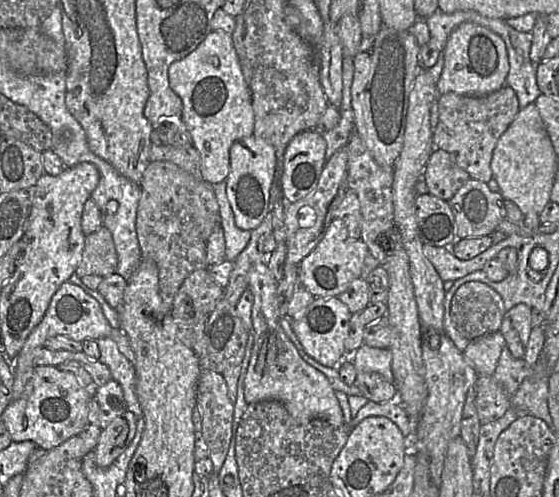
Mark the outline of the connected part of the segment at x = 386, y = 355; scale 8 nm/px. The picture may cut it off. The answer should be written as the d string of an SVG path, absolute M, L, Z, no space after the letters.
M362 345L354 355L350 356L357 372L362 371L365 374L377 373L386 382L394 384L392 352L390 349L377 349Z

